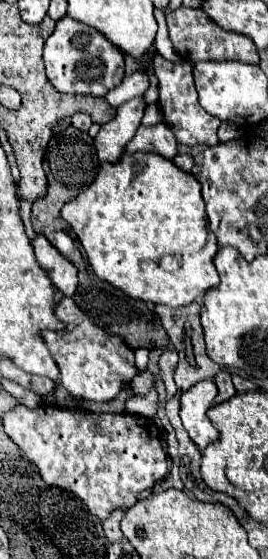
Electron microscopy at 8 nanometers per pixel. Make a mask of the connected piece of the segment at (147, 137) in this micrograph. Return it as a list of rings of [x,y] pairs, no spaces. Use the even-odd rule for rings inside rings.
[[[158,122],[154,126],[140,126],[134,140],[130,140],[130,144],[126,146],[126,152],[134,154],[134,152],[156,152],[168,160],[172,160],[176,156],[176,136],[172,134],[172,130],[164,124]]]

